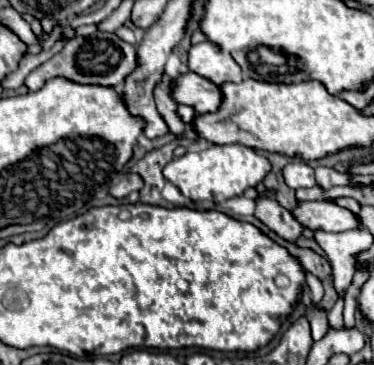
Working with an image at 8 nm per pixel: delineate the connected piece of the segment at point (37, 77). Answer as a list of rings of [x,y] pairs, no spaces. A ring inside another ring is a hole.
[[[98,31],[96,35],[90,37],[74,37],[70,39],[60,53],[50,57],[46,63],[30,71],[26,77],[26,87],[30,91],[38,91],[48,79],[52,77],[68,77],[70,81],[82,83],[82,85],[112,85],[112,87],[122,87],[126,77],[138,67],[138,55],[136,47],[122,41],[116,33],[104,33]]]

